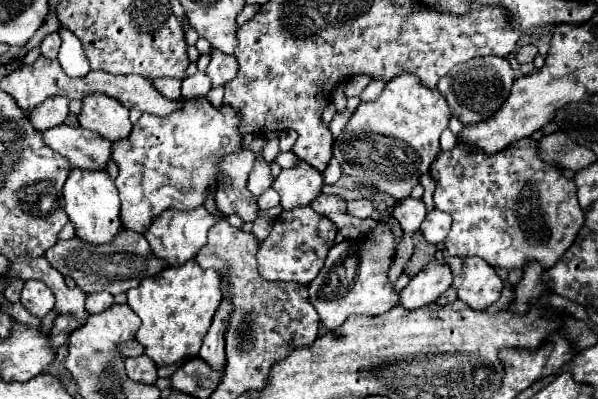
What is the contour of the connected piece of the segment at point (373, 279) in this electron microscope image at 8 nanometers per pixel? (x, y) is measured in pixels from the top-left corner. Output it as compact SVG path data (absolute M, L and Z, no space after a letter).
M378 226L372 236L362 244L352 244L344 240L330 248L324 270L320 270L320 276L316 276L316 280L312 280L312 284L308 286L310 302L316 308L320 322L328 330L334 330L344 324L350 314L380 316L382 312L388 312L398 304L398 294L392 292L392 286L388 282L388 268L392 256L394 238L384 226Z

